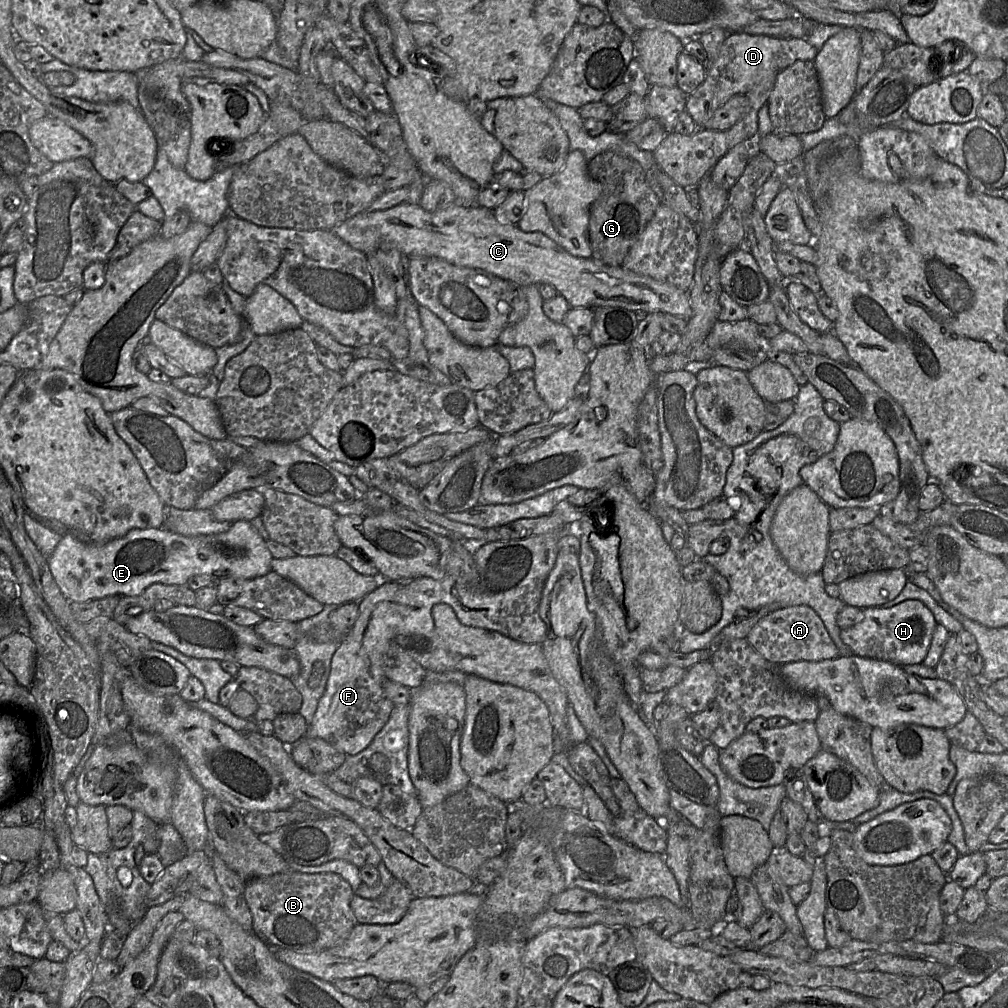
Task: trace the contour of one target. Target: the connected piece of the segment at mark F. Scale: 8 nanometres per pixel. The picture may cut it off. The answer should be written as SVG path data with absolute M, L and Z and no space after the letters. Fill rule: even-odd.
M566 525L557 531L538 536L478 543L474 547L473 554L476 565L475 576L469 582L458 582L450 574L439 580L430 577L395 582L380 580L376 590L357 602L358 619L333 655L326 689L319 700L306 736L322 738L347 755L361 752L372 742L395 708L383 689L383 683L387 680L384 672L385 655L398 636L429 639L434 630L432 608L437 604L451 606L458 620L464 625L497 631L526 644L542 644L547 636L547 625L539 614L542 591L555 565L559 540L568 531L569 526Z

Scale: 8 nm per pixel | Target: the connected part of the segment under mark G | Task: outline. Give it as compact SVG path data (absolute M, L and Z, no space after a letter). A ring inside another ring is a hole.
M605 151L598 154L588 162L588 172L603 188L601 196L590 208L589 240L592 258L608 266L621 266L662 200L649 186L642 166L619 153Z

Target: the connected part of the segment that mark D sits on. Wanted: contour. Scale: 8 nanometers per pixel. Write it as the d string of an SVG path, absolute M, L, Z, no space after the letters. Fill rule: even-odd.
M742 31L728 33L719 54L713 62L706 63L707 73L704 82L687 97L686 111L699 128L704 128L717 109L737 94L746 94L766 76L778 74L797 61L814 61L818 50L802 38L777 38L767 35L749 35Z

